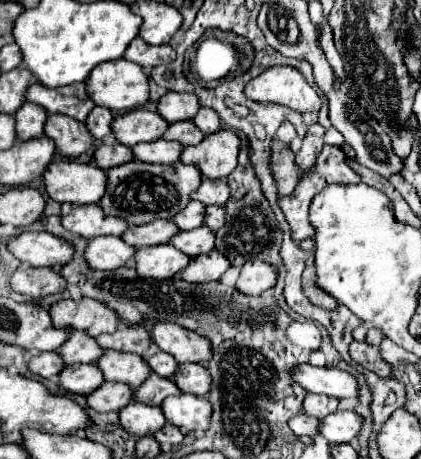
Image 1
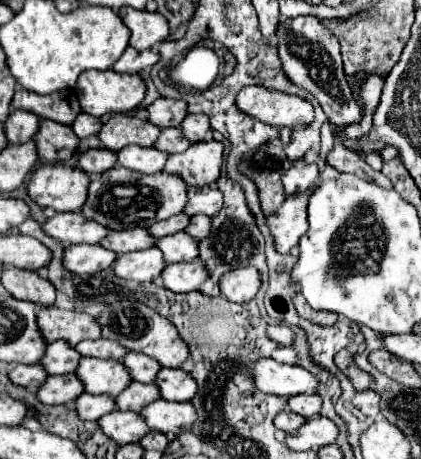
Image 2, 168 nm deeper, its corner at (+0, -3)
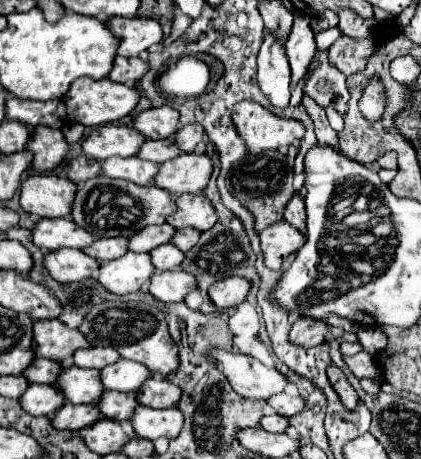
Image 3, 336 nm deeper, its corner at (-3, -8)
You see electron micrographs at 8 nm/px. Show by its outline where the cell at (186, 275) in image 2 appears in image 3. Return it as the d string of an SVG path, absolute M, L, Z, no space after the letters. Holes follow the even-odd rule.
M175 268L169 272L153 272L149 292L159 302L169 304L169 302L183 302L185 294L195 288L197 284L193 276L189 276L187 272L181 272L181 268Z

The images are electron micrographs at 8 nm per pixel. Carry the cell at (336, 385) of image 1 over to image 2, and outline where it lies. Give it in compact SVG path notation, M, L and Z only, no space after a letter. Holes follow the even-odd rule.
M258 359L258 363L254 365L254 383L264 393L290 397L316 391L320 379L304 367L278 363L274 359Z

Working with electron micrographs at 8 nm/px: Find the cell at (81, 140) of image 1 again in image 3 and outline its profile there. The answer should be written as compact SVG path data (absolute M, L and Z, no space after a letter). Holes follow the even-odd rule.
M37 126L31 132L31 138L27 142L27 150L33 152L33 156L35 156L31 166L39 172L49 172L61 164L63 156L69 150L69 144L63 138L61 130Z

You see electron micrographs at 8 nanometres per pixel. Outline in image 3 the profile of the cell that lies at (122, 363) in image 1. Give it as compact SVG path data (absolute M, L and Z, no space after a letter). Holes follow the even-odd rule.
M77 366L63 368L55 386L71 404L95 404L103 390L99 370L85 370Z

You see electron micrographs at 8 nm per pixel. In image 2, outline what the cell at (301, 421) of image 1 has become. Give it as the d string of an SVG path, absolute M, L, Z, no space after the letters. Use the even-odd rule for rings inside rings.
M284 411L282 415L276 415L276 423L274 423L274 425L276 425L278 429L286 431L286 433L294 433L304 421L306 421L304 417L300 417L300 415L292 413L292 411Z

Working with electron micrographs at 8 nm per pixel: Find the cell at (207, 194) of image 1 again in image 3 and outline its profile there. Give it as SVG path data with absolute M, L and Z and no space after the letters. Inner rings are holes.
M185 194L175 198L177 210L167 216L167 224L175 228L195 228L199 232L209 230L217 222L217 214L213 212L213 206L209 206L209 200L201 194Z

